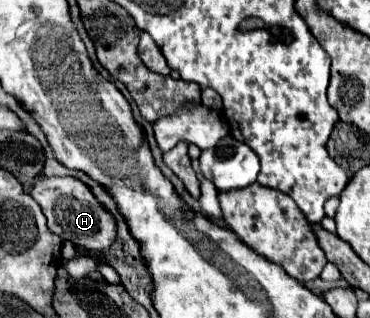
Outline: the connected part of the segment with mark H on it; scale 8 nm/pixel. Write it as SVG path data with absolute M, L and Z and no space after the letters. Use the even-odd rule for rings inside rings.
M42 177L38 179L30 195L38 205L42 207L48 227L62 239L62 241L72 241L76 247L84 247L88 251L106 251L112 247L116 241L116 219L114 215L94 197L90 187L82 183L76 177ZM74 199L74 201L70 201Z

